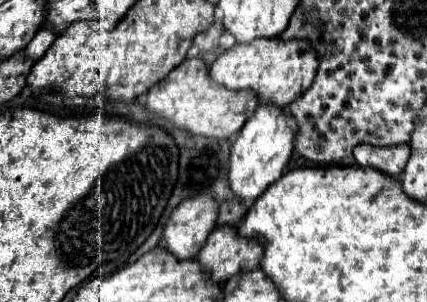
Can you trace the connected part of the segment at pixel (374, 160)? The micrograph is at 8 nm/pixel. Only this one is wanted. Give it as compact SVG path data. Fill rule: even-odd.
M356 145L354 157L358 165L376 167L392 177L400 177L406 161L410 157L410 145L390 145L390 147L372 147L372 145Z

